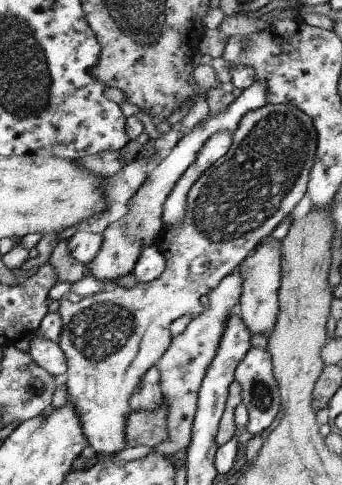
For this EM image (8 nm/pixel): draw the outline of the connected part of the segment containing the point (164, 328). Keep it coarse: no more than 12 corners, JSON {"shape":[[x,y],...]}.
{"shape":[[265,104],[186,192],[158,278],[58,300],[62,379],[102,461],[168,324],[305,193],[312,119]]}

